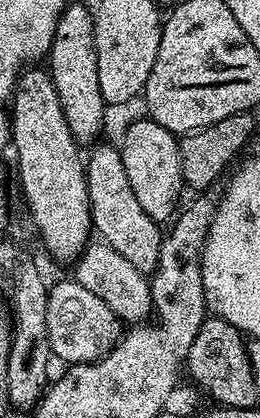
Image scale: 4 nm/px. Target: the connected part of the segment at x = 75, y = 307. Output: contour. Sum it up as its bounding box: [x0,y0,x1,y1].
[46,278,124,365]

